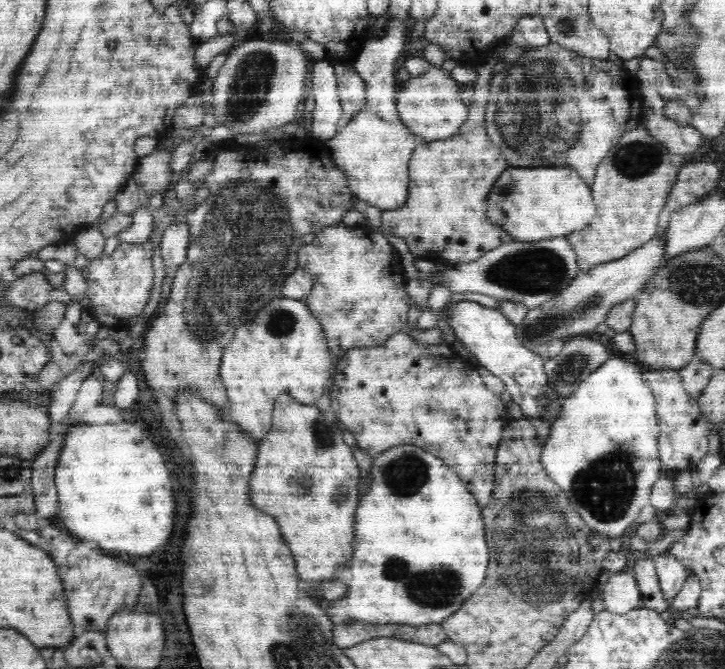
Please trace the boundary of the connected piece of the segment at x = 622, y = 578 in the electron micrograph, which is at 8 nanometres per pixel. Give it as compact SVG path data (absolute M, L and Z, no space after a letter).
M624 570L612 574L602 592L605 610L614 615L624 615L638 608L641 592L633 573Z

